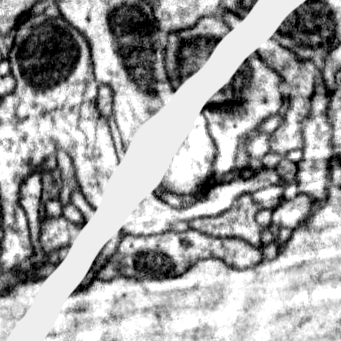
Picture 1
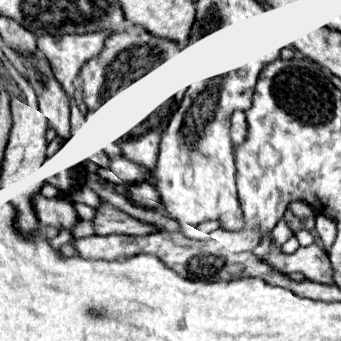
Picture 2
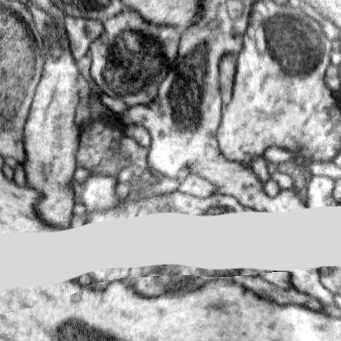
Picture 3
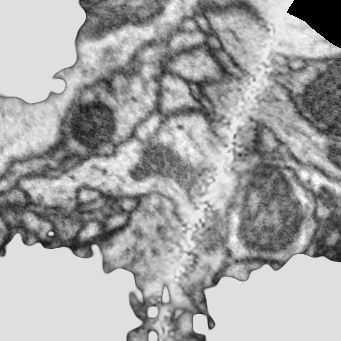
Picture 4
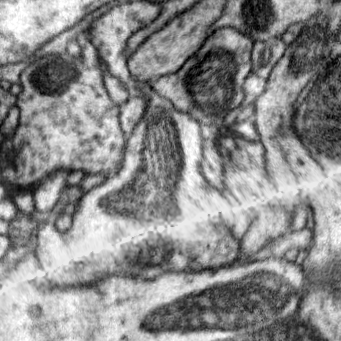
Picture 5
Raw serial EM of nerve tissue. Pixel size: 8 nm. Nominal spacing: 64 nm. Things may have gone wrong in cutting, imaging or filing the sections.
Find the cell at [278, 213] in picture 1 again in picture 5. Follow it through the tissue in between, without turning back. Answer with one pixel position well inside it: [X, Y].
[270, 226]

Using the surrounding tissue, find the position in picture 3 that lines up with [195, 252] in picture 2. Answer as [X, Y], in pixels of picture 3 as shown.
[204, 206]

